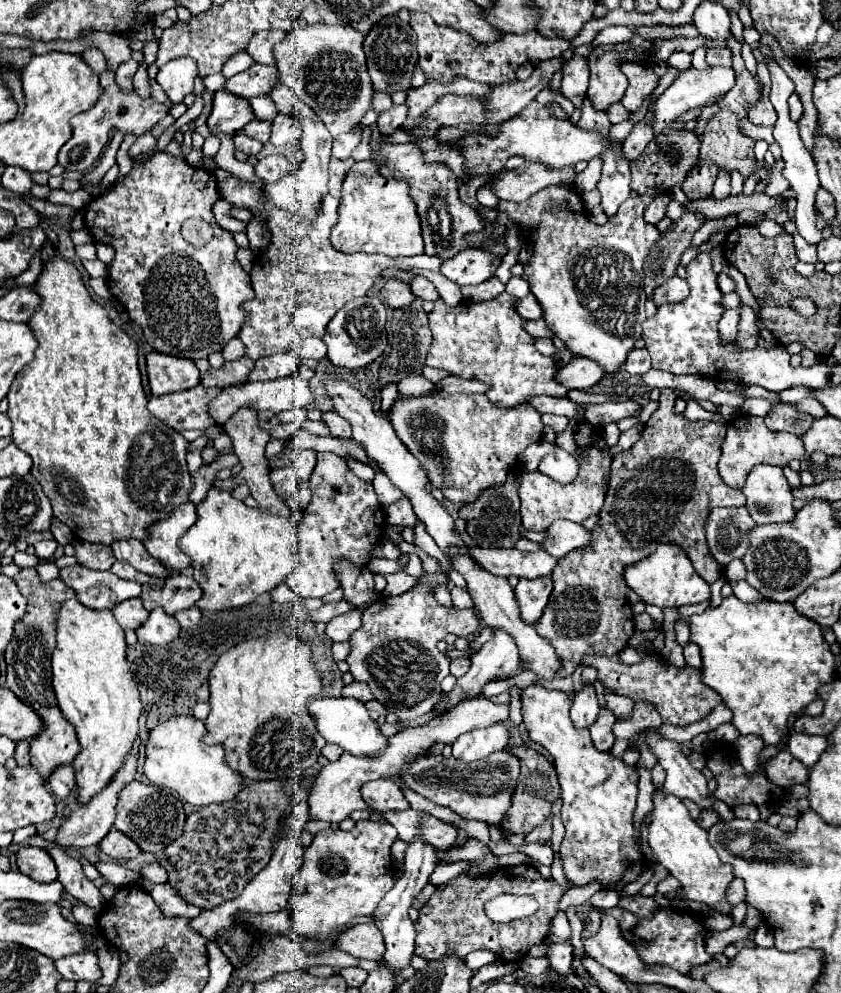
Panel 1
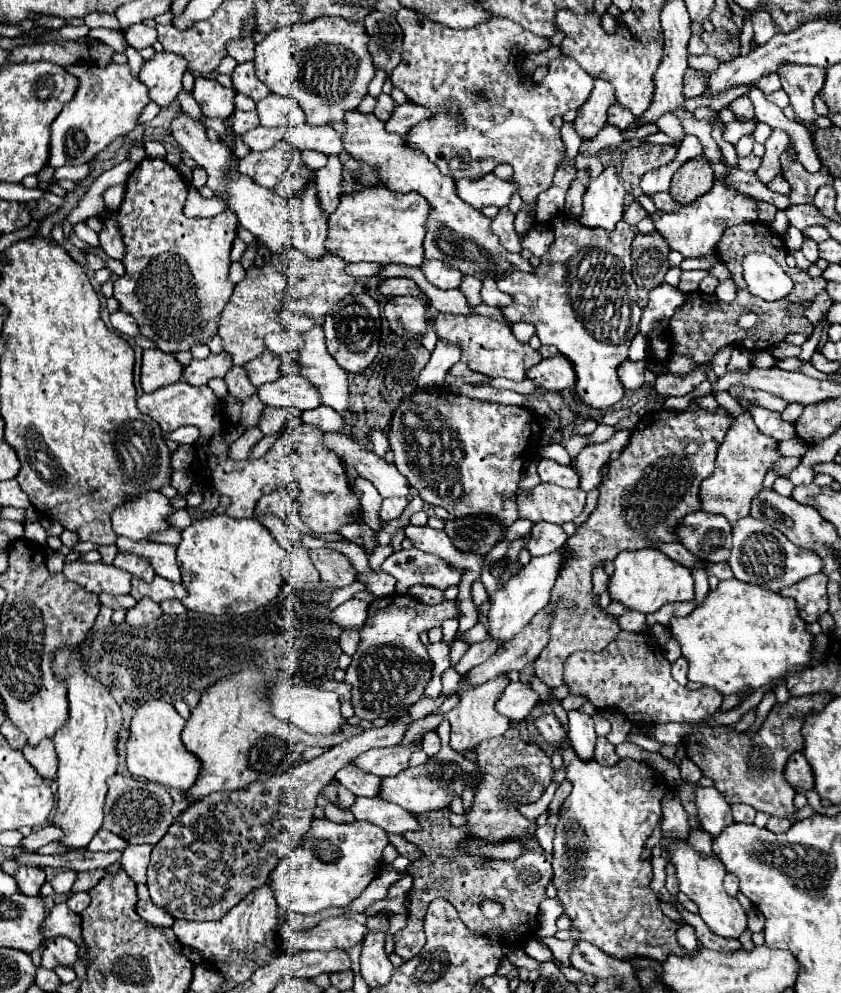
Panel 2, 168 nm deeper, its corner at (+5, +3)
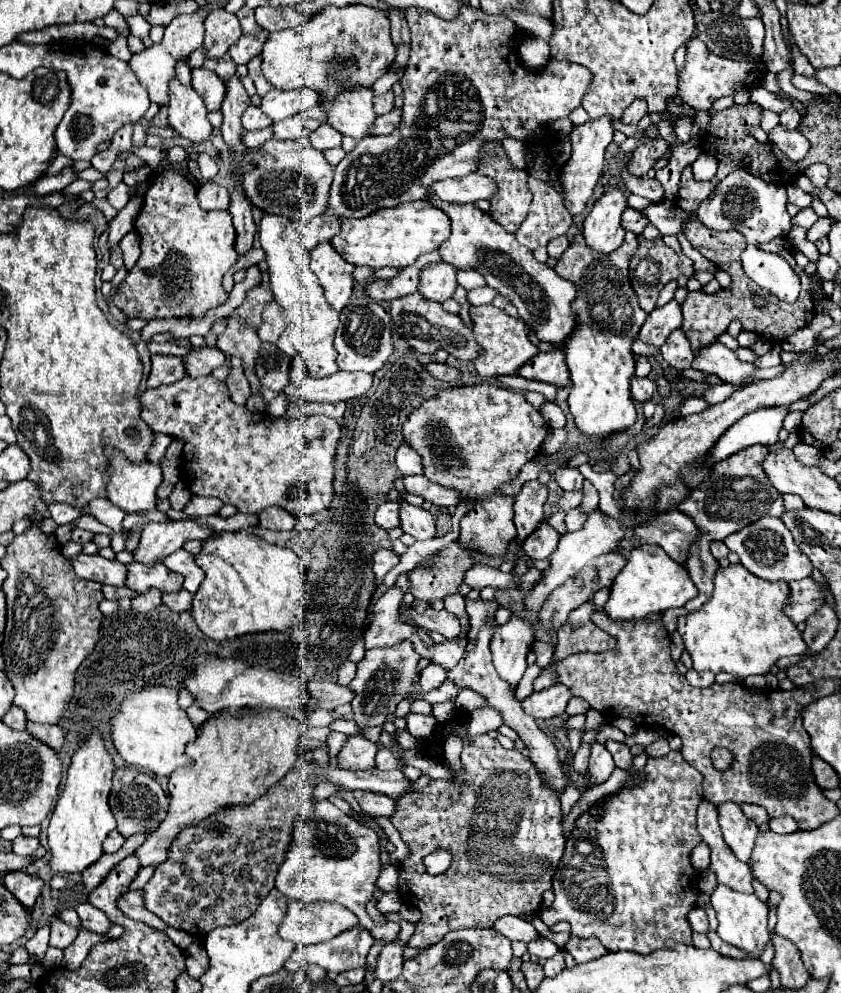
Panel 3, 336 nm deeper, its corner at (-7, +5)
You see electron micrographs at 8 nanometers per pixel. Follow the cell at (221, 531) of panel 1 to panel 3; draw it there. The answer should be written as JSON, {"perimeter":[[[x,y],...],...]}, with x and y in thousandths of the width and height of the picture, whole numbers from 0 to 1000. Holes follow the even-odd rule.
{"perimeter":[[[302,529],[285,535],[266,535],[254,537],[245,545],[240,545],[240,555],[231,561],[233,569],[243,573],[245,581],[228,605],[228,619],[235,631],[257,646],[278,644],[288,637],[307,637],[307,635],[338,635],[352,631],[357,627],[357,601],[361,599],[361,573],[357,573],[357,563],[350,555],[319,547],[302,537]]]}

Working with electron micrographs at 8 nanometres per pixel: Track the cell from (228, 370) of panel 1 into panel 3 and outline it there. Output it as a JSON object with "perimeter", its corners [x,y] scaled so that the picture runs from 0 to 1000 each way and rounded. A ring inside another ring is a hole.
{"perimeter":[[[240,349],[240,351],[228,351],[219,364],[221,376],[226,380],[245,380],[250,378],[257,370],[269,368],[269,358],[259,349]]]}

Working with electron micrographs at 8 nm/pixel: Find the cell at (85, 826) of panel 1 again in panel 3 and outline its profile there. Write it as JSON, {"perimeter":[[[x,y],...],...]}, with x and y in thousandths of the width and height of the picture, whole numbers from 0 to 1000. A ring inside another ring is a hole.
{"perimeter":[[[21,843],[14,851],[14,857],[21,861],[38,861],[43,855],[48,853],[48,845],[45,843]]]}

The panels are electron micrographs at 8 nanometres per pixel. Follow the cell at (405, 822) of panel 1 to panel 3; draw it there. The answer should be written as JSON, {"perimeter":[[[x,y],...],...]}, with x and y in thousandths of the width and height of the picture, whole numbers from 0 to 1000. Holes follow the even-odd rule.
{"perimeter":[[[421,797],[426,811],[440,823],[466,823],[471,819],[471,807],[459,801],[440,799],[440,797]]]}

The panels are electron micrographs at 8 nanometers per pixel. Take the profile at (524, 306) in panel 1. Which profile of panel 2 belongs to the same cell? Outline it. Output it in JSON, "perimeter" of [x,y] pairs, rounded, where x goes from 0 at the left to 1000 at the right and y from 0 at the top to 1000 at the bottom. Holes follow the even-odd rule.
{"perimeter":[[[583,279],[576,281],[576,285],[573,285],[571,301],[573,301],[573,305],[585,307],[585,309],[597,309],[597,307],[606,307],[606,305],[609,305],[609,297],[592,293],[590,283],[583,281]]]}

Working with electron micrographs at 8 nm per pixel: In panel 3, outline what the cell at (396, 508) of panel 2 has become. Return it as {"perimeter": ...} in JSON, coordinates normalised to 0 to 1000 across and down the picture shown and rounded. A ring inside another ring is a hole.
{"perimeter":[[[476,503],[454,507],[454,509],[449,511],[449,515],[447,515],[445,525],[447,525],[454,533],[473,531],[473,529],[476,529],[476,525],[473,525],[473,509],[478,509],[478,505],[476,505]]]}

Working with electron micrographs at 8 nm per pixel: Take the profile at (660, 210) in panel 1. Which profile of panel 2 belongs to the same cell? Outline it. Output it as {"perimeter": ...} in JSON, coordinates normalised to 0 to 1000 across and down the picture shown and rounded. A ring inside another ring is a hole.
{"perimeter":[[[754,202],[751,206],[747,206],[744,210],[742,210],[742,223],[744,225],[749,225],[749,227],[756,227],[759,223],[763,223],[763,221],[768,221],[771,219],[771,215],[761,208],[761,204],[759,202]]]}

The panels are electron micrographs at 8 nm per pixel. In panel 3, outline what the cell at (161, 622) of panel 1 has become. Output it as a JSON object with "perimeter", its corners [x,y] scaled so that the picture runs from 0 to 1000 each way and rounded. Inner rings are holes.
{"perimeter":[[[178,593],[176,597],[171,599],[164,599],[159,605],[157,605],[157,613],[164,615],[164,617],[176,617],[185,611],[193,609],[193,597],[188,593]]]}

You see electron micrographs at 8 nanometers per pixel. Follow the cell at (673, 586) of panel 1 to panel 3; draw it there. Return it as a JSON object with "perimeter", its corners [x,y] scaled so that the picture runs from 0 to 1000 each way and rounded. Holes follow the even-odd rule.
{"perimeter":[[[763,549],[747,557],[747,565],[740,577],[730,583],[725,603],[718,613],[725,623],[756,625],[771,617],[790,617],[799,611],[813,611],[816,605],[828,599],[830,593],[811,567],[804,567],[790,553],[782,553],[782,549]]]}

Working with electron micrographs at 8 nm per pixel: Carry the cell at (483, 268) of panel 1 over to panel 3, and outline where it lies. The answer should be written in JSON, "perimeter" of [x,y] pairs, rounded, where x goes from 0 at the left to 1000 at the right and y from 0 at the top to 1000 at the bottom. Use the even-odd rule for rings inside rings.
{"perimeter":[[[530,263],[523,265],[514,265],[507,267],[499,273],[499,289],[497,293],[514,303],[530,303],[540,297],[542,289],[545,289],[545,281],[542,281],[545,271]]]}

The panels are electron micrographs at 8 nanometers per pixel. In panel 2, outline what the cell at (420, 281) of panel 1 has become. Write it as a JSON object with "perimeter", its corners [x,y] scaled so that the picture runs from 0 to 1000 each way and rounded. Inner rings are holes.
{"perimeter":[[[468,279],[468,281],[457,281],[449,287],[449,293],[457,299],[476,299],[476,297],[497,297],[502,299],[499,291],[495,289],[495,285],[485,279]]]}

